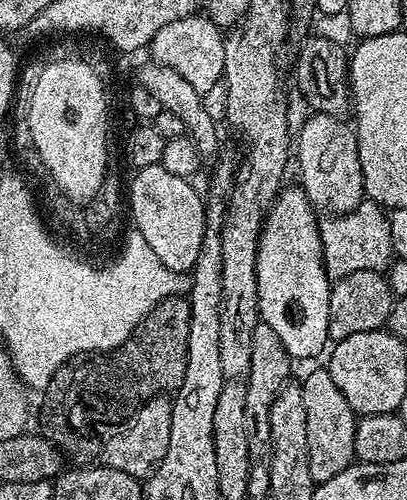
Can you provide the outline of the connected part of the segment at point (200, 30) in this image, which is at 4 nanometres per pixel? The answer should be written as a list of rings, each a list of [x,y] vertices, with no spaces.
[[[206,16],[182,18],[173,20],[173,24],[165,24],[165,28],[161,28],[157,36],[153,36],[149,53],[152,54],[150,57],[156,63],[173,68],[174,72],[179,72],[199,94],[203,95],[209,92],[209,88],[213,88],[213,84],[223,81],[224,37],[224,31]]]

